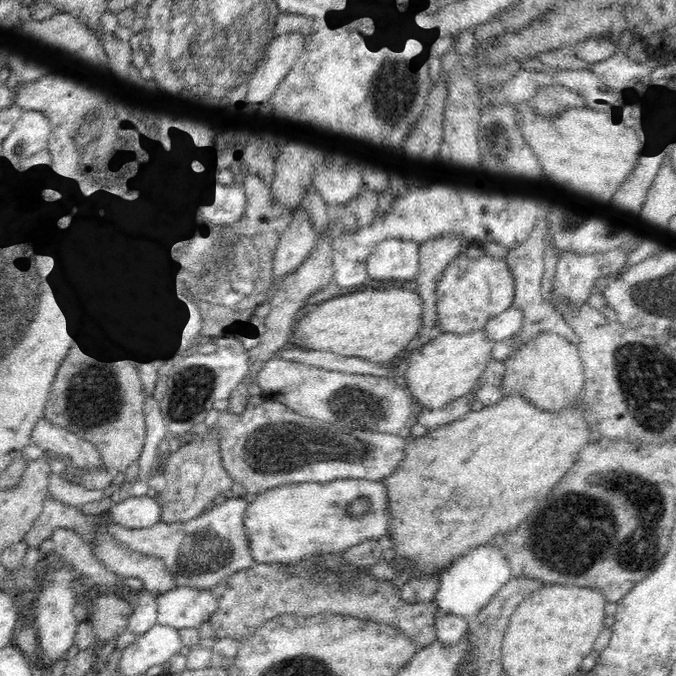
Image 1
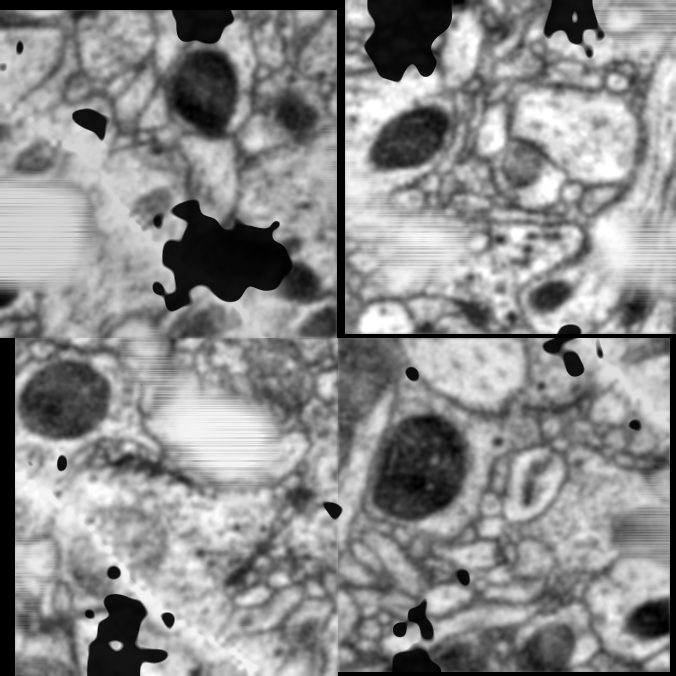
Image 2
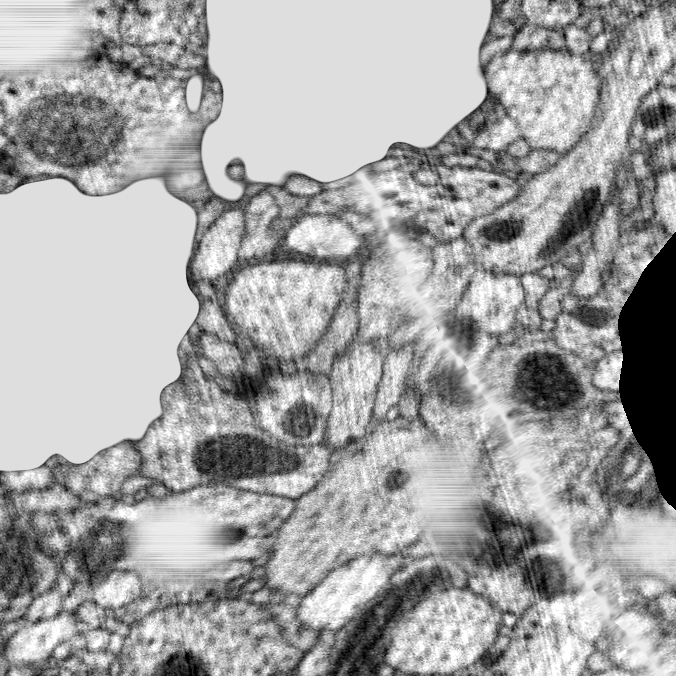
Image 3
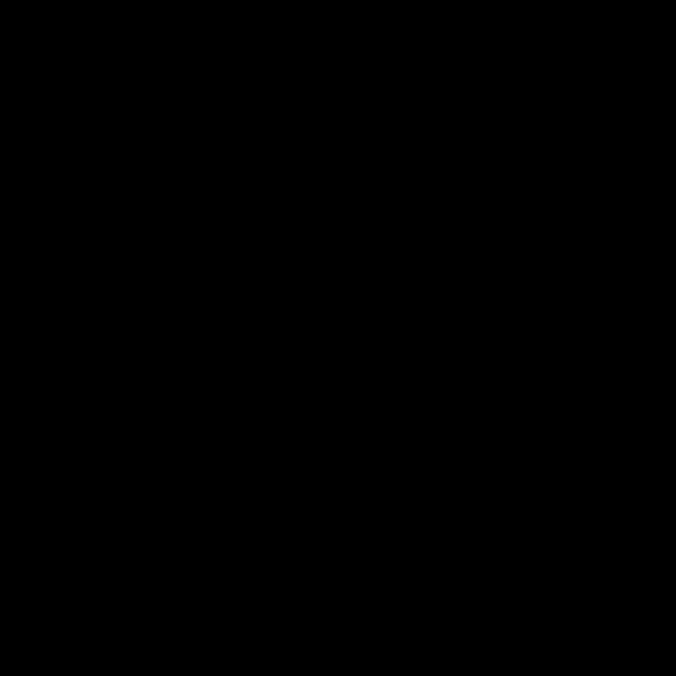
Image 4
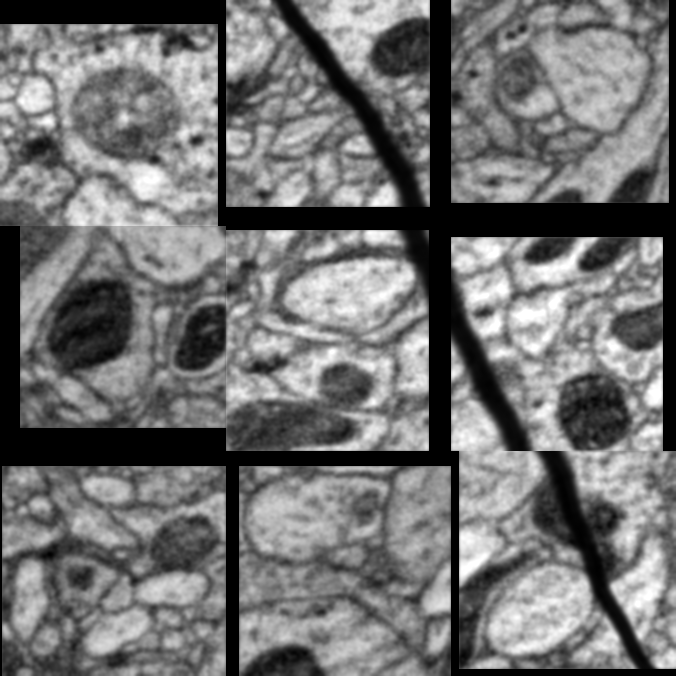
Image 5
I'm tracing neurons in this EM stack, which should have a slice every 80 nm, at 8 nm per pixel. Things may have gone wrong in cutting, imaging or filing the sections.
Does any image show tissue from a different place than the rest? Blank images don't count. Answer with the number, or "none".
none

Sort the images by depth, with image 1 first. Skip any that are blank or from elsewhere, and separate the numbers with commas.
1, 5, 3, 2

